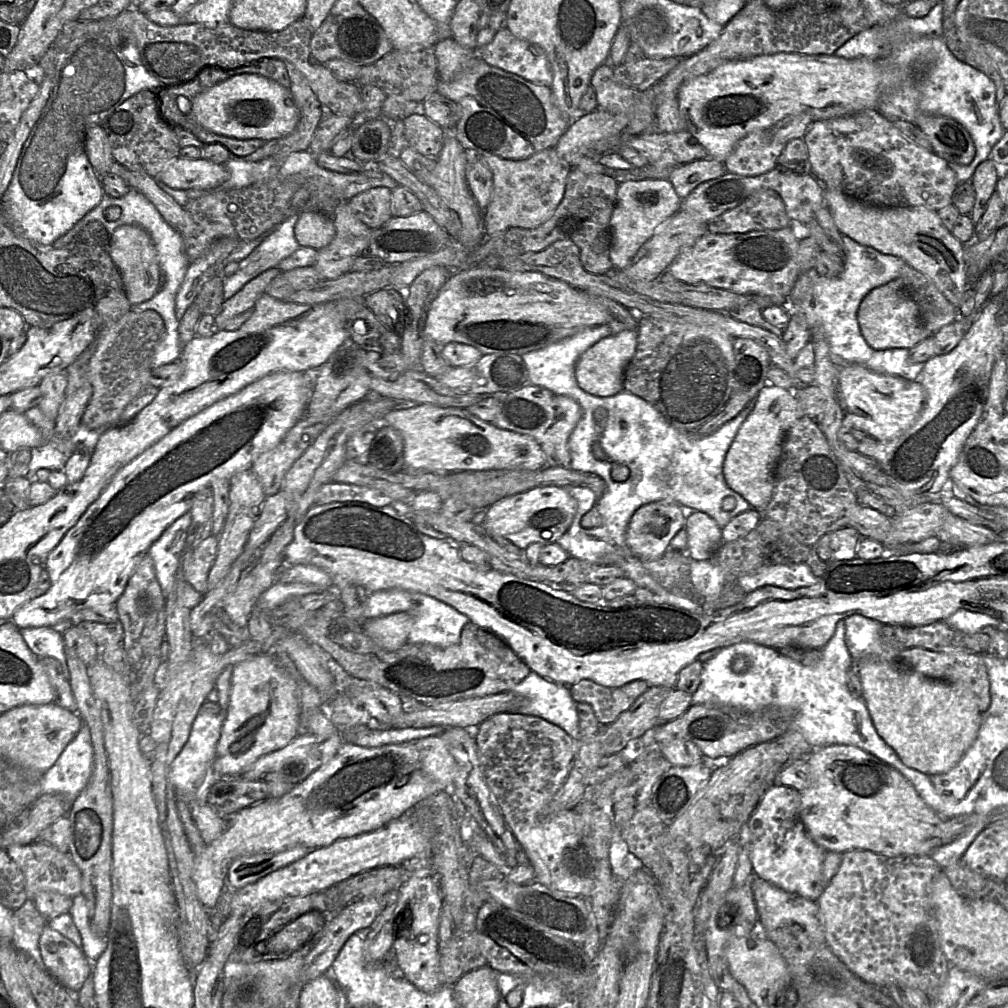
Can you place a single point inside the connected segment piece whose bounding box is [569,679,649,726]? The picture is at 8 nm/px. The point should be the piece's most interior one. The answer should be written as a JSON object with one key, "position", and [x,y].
{"position":[608,703]}

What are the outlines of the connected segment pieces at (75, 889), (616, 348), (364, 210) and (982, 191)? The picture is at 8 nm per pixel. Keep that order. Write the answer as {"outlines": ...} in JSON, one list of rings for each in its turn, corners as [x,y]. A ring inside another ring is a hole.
{"outlines":[[[[36,841],[27,845],[11,845],[6,850],[24,874],[26,893],[30,900],[34,900],[42,891],[58,892],[72,899],[81,894],[82,876],[69,852],[64,853],[51,844]]],[[[626,329],[607,336],[584,352],[575,365],[575,378],[580,388],[598,397],[613,396],[623,390],[624,371],[637,346],[637,330]]],[[[375,187],[348,200],[353,214],[371,230],[379,228],[391,219],[391,193],[386,187]]],[[[991,159],[980,163],[970,180],[975,190],[975,203],[969,214],[976,224],[984,214],[988,202],[996,190],[997,180],[1007,173],[1007,168],[1000,168]]]]}

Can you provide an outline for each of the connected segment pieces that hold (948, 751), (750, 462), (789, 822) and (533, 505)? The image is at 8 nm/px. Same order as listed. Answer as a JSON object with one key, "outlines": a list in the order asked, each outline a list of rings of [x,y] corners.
{"outlines":[[[[877,659],[860,662],[858,675],[862,699],[878,735],[907,767],[928,775],[947,773],[975,742],[983,713],[965,685],[900,671],[891,662]]],[[[766,385],[753,402],[751,414],[741,426],[727,452],[723,466],[727,485],[759,513],[768,506],[774,492],[774,472],[781,456],[783,438],[803,417],[795,392]]],[[[785,786],[770,787],[742,826],[739,841],[741,847],[745,845],[748,849],[753,876],[786,892],[817,901],[826,887],[822,877],[826,851],[807,833],[800,819],[800,805],[798,791]]],[[[537,486],[525,492],[506,497],[487,508],[482,528],[490,536],[500,536],[521,550],[531,544],[541,546],[557,543],[568,530],[577,512],[577,502],[564,487]]]]}

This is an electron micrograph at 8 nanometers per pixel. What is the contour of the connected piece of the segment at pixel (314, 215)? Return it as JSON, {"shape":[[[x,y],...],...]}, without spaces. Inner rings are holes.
{"shape":[[[307,211],[300,214],[295,226],[295,236],[303,247],[317,251],[327,247],[336,234],[333,218],[319,211]]]}

